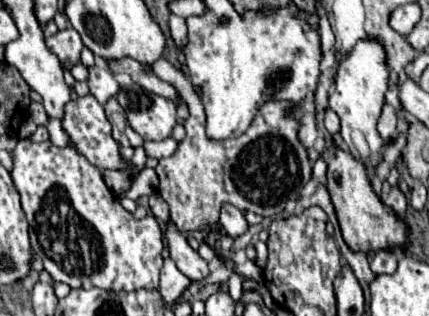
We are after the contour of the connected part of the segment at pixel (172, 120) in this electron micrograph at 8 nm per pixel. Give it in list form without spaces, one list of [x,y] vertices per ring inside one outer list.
[[[138,84],[120,88],[118,102],[126,112],[128,124],[144,138],[150,140],[164,140],[172,134],[176,126],[176,104],[152,92],[146,92]]]

